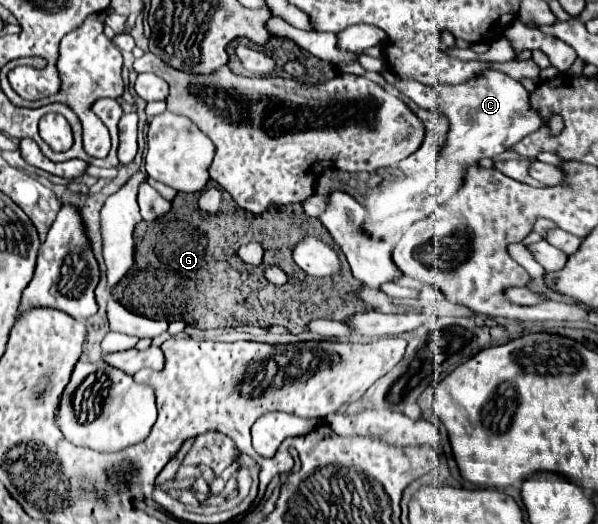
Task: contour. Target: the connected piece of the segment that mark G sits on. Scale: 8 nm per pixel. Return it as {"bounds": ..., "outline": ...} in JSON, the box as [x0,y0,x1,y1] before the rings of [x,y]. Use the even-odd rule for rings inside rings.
{"bounds":[112,193,362,333],"outline":[[[178,193],[172,201],[172,209],[158,217],[156,221],[140,221],[134,229],[136,253],[134,265],[124,275],[124,279],[112,289],[112,297],[126,307],[128,311],[150,317],[150,319],[164,319],[164,321],[184,321],[198,329],[218,329],[218,327],[238,327],[238,325],[256,325],[256,327],[270,327],[270,325],[284,325],[290,333],[306,331],[308,321],[312,319],[334,319],[342,321],[354,313],[362,313],[362,303],[350,303],[354,299],[354,291],[360,289],[360,283],[350,275],[348,261],[342,259],[342,269],[338,275],[330,279],[316,279],[306,275],[294,261],[292,249],[296,243],[306,235],[326,233],[322,223],[316,217],[308,217],[302,209],[302,203],[286,205],[286,207],[270,207],[264,215],[250,215],[234,201],[224,203],[224,211],[218,215],[208,215],[198,207],[200,193]],[[248,241],[258,241],[264,247],[264,261],[258,267],[242,263],[238,257],[238,247]],[[272,265],[278,265],[288,275],[288,281],[282,287],[268,283],[264,271]]]}

